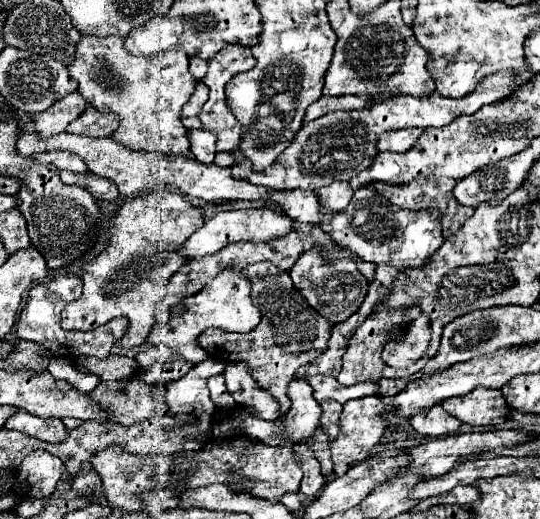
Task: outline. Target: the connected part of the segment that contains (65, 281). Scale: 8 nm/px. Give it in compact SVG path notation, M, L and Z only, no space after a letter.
M59 275L49 283L39 283L29 291L29 299L25 309L19 315L19 323L17 323L17 337L25 339L25 341L33 341L39 343L43 347L47 347L53 355L59 357L67 357L73 359L77 355L91 355L97 359L105 359L109 355L109 349L115 341L119 341L125 333L125 329L129 327L129 323L125 319L113 319L107 325L101 325L95 331L65 331L61 327L61 311L65 305L69 305L75 297L81 297L81 287L83 281L75 275Z

